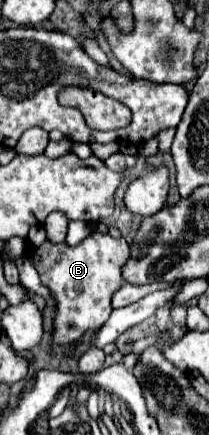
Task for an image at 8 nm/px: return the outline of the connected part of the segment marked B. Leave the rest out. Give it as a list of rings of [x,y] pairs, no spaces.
[[[94,231],[80,245],[68,247],[44,243],[38,249],[30,251],[34,267],[40,273],[40,281],[50,289],[50,295],[56,303],[52,347],[70,347],[78,345],[86,333],[96,335],[100,327],[108,321],[112,313],[112,293],[120,287],[120,265],[128,259],[128,243],[124,237],[110,237],[106,233]]]

